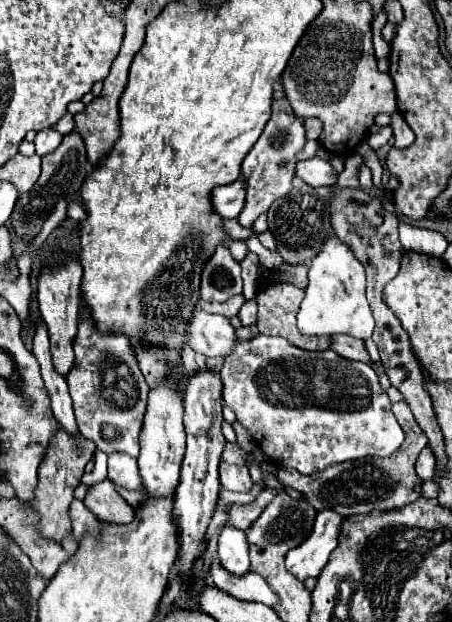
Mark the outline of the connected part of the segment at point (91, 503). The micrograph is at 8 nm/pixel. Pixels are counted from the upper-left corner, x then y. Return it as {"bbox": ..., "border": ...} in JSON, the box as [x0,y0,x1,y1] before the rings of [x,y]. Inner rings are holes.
{"bbox":[83,479,133,523],"border":[[[109,479],[91,485],[83,503],[101,521],[111,521],[111,523],[133,521],[131,505],[115,491]]]}

